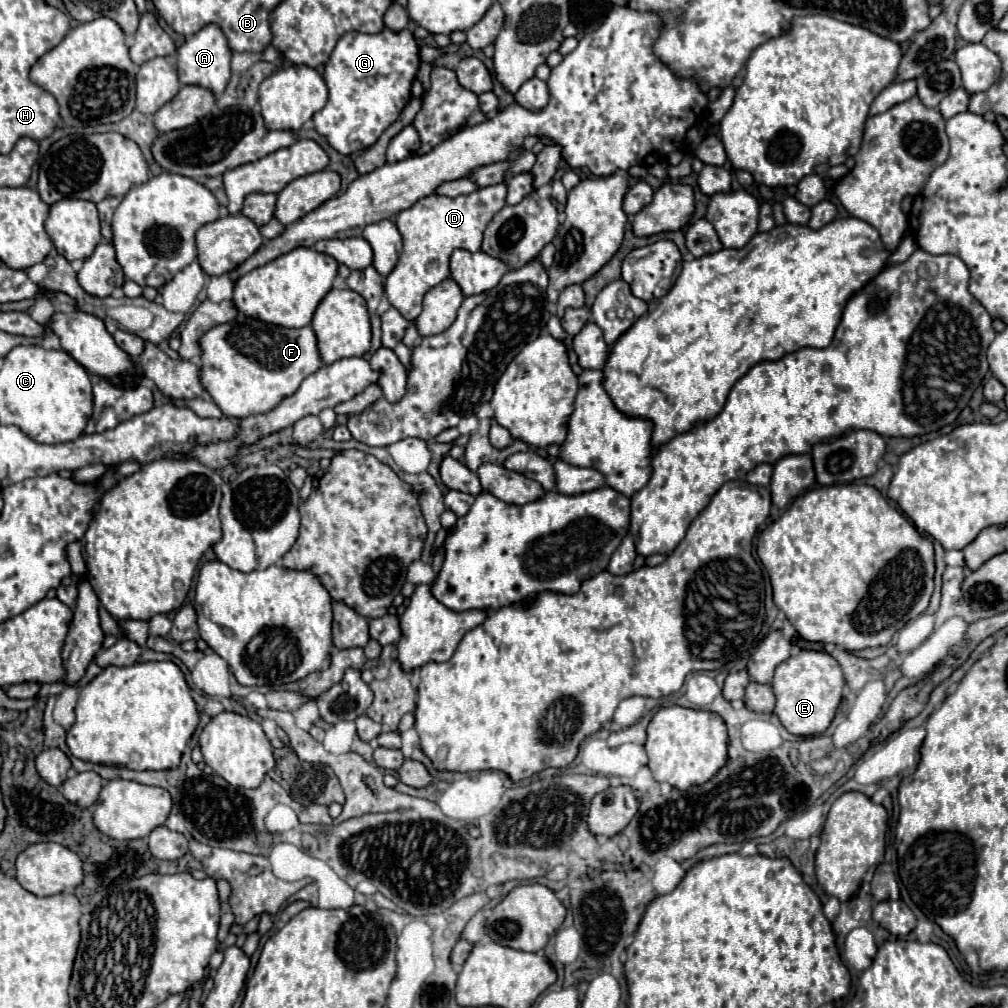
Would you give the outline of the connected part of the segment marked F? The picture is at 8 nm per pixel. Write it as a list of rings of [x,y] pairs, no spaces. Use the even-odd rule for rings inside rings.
[[[238,316],[238,320],[210,328],[198,342],[202,350],[200,382],[228,418],[268,412],[284,396],[294,394],[306,376],[322,368],[320,354],[316,350],[316,336],[310,326],[292,330],[266,324],[256,318],[240,318],[248,316]]]

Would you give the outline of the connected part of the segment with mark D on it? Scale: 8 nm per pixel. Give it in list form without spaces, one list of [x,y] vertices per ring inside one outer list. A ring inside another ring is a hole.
[[[498,182],[486,188],[478,188],[472,194],[446,198],[438,194],[430,194],[420,198],[408,210],[398,214],[396,226],[400,234],[406,234],[406,246],[400,254],[398,264],[386,276],[386,298],[388,302],[408,320],[418,318],[422,310],[422,298],[432,288],[438,286],[442,280],[450,276],[448,258],[456,248],[470,248],[480,250],[482,232],[486,230],[488,222],[500,212],[506,204],[506,182]]]

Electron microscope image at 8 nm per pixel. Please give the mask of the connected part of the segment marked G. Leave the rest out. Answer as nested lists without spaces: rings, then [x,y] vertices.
[[[384,28],[378,34],[364,34],[364,32],[354,32],[354,30],[342,34],[324,66],[322,78],[328,86],[328,102],[322,110],[318,110],[312,116],[316,132],[324,136],[328,144],[340,154],[366,150],[380,138],[380,134],[400,116],[402,108],[410,102],[410,88],[416,78],[418,66],[420,66],[418,44],[408,28],[400,32]]]

